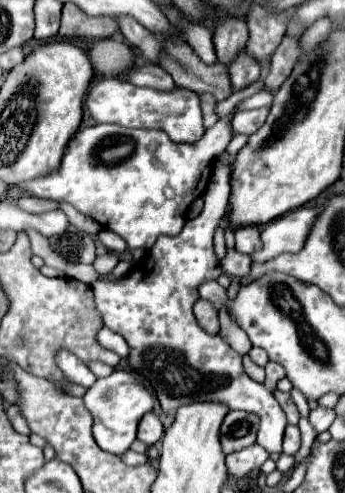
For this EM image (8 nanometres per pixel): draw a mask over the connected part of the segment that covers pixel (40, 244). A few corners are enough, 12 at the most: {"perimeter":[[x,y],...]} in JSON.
{"perimeter":[[26,231],[32,253],[46,259],[52,247],[38,231]]}

